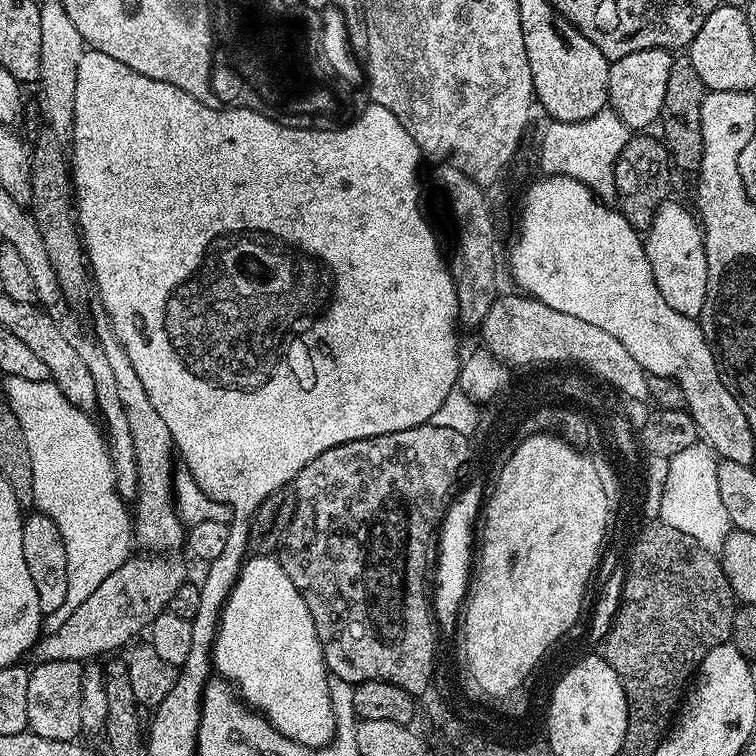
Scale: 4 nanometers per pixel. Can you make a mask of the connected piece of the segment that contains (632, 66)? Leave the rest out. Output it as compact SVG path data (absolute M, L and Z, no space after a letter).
M651 48L650 50L634 50L634 54L626 54L622 58L611 61L608 65L608 103L611 111L626 122L629 130L648 130L660 118L662 102L666 102L666 81L670 79L670 66L674 59L673 53L666 48Z

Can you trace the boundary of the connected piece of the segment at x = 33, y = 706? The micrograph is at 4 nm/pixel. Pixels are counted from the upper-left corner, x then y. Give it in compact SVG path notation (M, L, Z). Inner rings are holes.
M63 660L37 663L28 674L28 728L34 734L51 740L76 740L82 732L81 661Z

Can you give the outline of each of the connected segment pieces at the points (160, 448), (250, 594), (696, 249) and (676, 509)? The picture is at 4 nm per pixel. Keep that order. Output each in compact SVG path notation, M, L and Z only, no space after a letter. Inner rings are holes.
M99 298L93 299L92 304L92 320L96 326L94 328L94 336L98 341L100 348L106 354L106 359L110 362L111 370L115 380L118 382L118 395L122 402L122 410L126 410L126 419L130 425L130 435L134 438L134 458L138 462L138 486L140 489L136 492L134 501L134 540L137 545L140 544L145 553L148 554L176 554L185 547L186 544L186 525L178 511L176 497L174 495L174 472L172 476L172 456L174 460L174 445L170 438L170 430L166 430L166 422L162 422L162 418L158 414L158 410L154 410L150 397L146 394L146 389L142 387L142 378L138 378L138 374L134 370L134 362L130 362L130 358L126 355L126 350L122 346L122 342L118 342L118 334L114 334L110 318L106 314L106 310Z
M257 554L249 555L245 559L244 565L240 567L238 582L234 586L230 598L224 603L224 609L220 615L220 626L216 630L216 641L212 647L212 666L223 679L234 682L234 688L239 699L247 707L261 713L264 719L270 721L286 738L290 738L299 744L306 744L309 748L319 748L325 744L332 743L336 736L336 715L332 709L332 695L328 689L330 673L327 664L324 663L324 651L316 633L314 618L310 614L298 586L294 586L294 582L290 582L290 574L286 574L286 570L281 566L279 559L273 558L271 555Z
M675 198L665 200L654 214L643 241L658 294L666 298L666 306L678 310L678 314L698 318L706 302L706 250L702 225L689 212Z
M697 442L678 450L678 454L668 457L669 473L663 487L659 519L690 534L703 548L719 553L724 547L724 539L730 531L730 521L726 506L722 506L722 494L718 490L718 457L707 442Z

